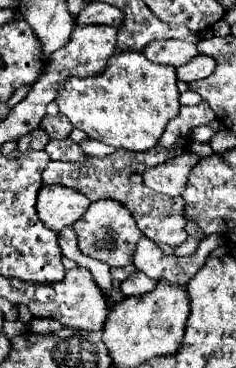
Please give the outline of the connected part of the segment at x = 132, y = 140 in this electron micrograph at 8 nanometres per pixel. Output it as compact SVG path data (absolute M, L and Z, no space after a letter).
M118 53L108 59L108 67L90 77L66 79L64 93L56 103L76 129L82 129L90 139L128 151L152 149L166 123L178 115L180 93L176 87L176 69L150 63L142 53Z

